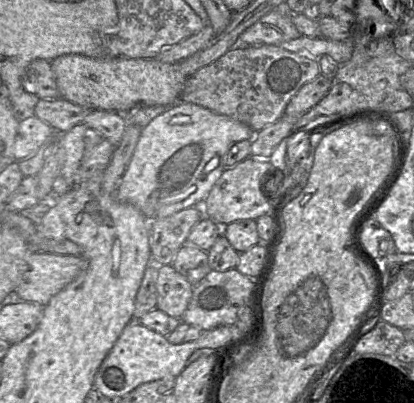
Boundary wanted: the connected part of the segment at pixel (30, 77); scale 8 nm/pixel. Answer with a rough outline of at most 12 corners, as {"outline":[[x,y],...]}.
{"outline":[[32,61],[24,89],[39,99],[61,97],[50,63]]}

